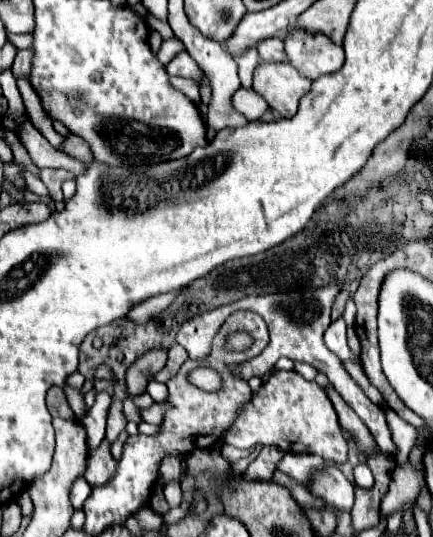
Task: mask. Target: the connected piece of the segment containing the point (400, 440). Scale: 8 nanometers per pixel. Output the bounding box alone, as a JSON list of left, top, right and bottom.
[383,409,417,467]

